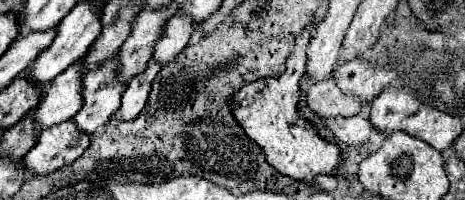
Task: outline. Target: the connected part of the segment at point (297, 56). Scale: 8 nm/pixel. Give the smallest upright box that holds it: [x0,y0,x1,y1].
[229,18,341,184]

